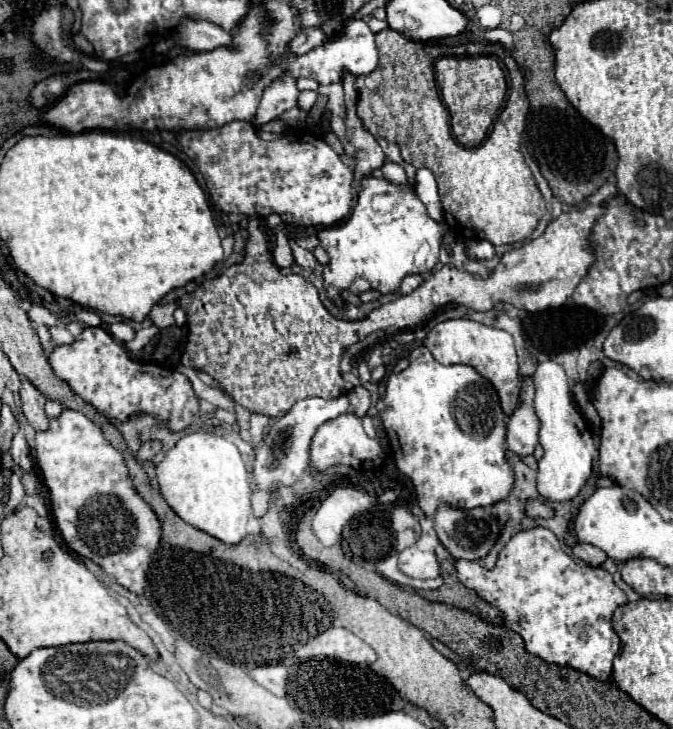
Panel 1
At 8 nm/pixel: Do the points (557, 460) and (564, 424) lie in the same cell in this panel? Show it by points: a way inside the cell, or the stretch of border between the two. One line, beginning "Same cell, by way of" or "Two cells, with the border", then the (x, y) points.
Same cell, by way of (565, 442)

